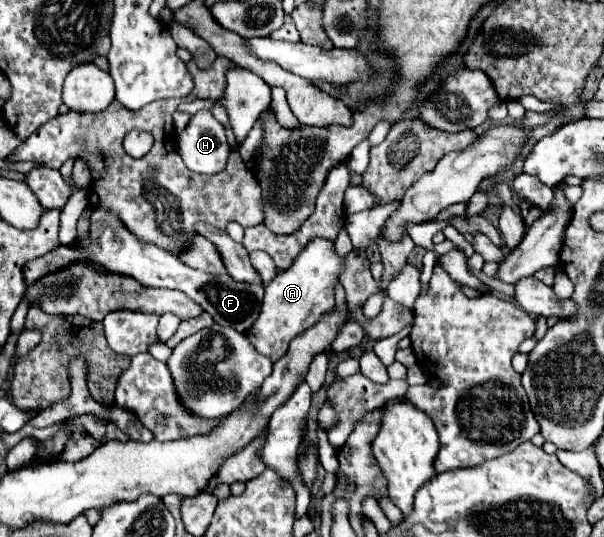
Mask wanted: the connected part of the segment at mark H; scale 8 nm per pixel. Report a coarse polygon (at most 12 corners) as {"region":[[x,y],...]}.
{"region":[[212,109],[192,115],[176,149],[190,171],[226,167],[226,131]]}

